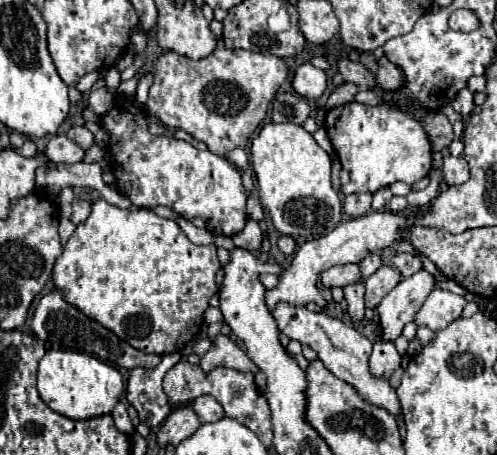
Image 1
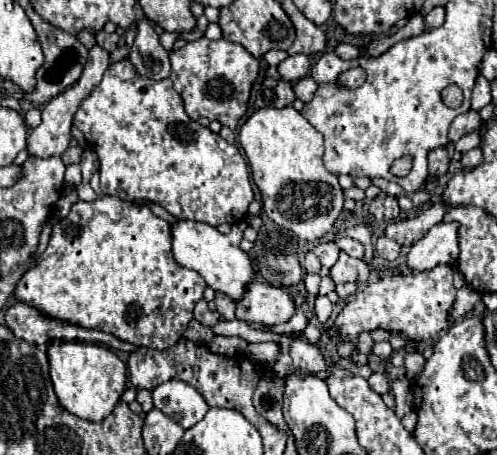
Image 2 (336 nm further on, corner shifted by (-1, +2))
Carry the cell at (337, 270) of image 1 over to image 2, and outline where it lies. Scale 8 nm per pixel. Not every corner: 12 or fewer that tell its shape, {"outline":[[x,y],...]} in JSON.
{"outline":[[322,242],[312,252],[322,266],[332,268],[340,248],[336,242]]}

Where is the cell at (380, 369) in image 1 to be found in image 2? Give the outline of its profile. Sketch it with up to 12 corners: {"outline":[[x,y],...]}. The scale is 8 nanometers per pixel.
{"outline":[[374,372],[368,384],[374,392],[386,394],[390,390],[388,376]]}

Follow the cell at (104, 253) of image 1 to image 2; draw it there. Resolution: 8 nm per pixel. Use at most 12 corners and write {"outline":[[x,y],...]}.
{"outline":[[78,200],[14,298],[166,350],[206,282],[168,222]]}

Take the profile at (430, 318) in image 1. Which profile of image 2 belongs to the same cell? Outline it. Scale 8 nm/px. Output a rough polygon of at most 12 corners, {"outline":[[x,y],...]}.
{"outline":[[450,264],[388,274],[344,304],[336,350],[376,328],[430,340],[450,326]]}

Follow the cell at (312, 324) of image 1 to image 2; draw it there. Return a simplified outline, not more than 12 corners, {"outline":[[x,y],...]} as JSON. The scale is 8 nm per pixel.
{"outline":[[248,282],[236,318],[284,324],[294,302],[284,288]]}

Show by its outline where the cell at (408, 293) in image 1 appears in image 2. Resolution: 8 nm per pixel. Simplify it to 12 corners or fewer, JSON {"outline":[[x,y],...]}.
{"outline":[[458,222],[434,224],[410,254],[422,272],[458,256]]}

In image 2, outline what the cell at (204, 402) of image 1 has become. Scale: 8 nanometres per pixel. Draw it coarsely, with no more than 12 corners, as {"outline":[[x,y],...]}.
{"outline":[[182,380],[152,390],[154,406],[184,430],[210,408]]}

